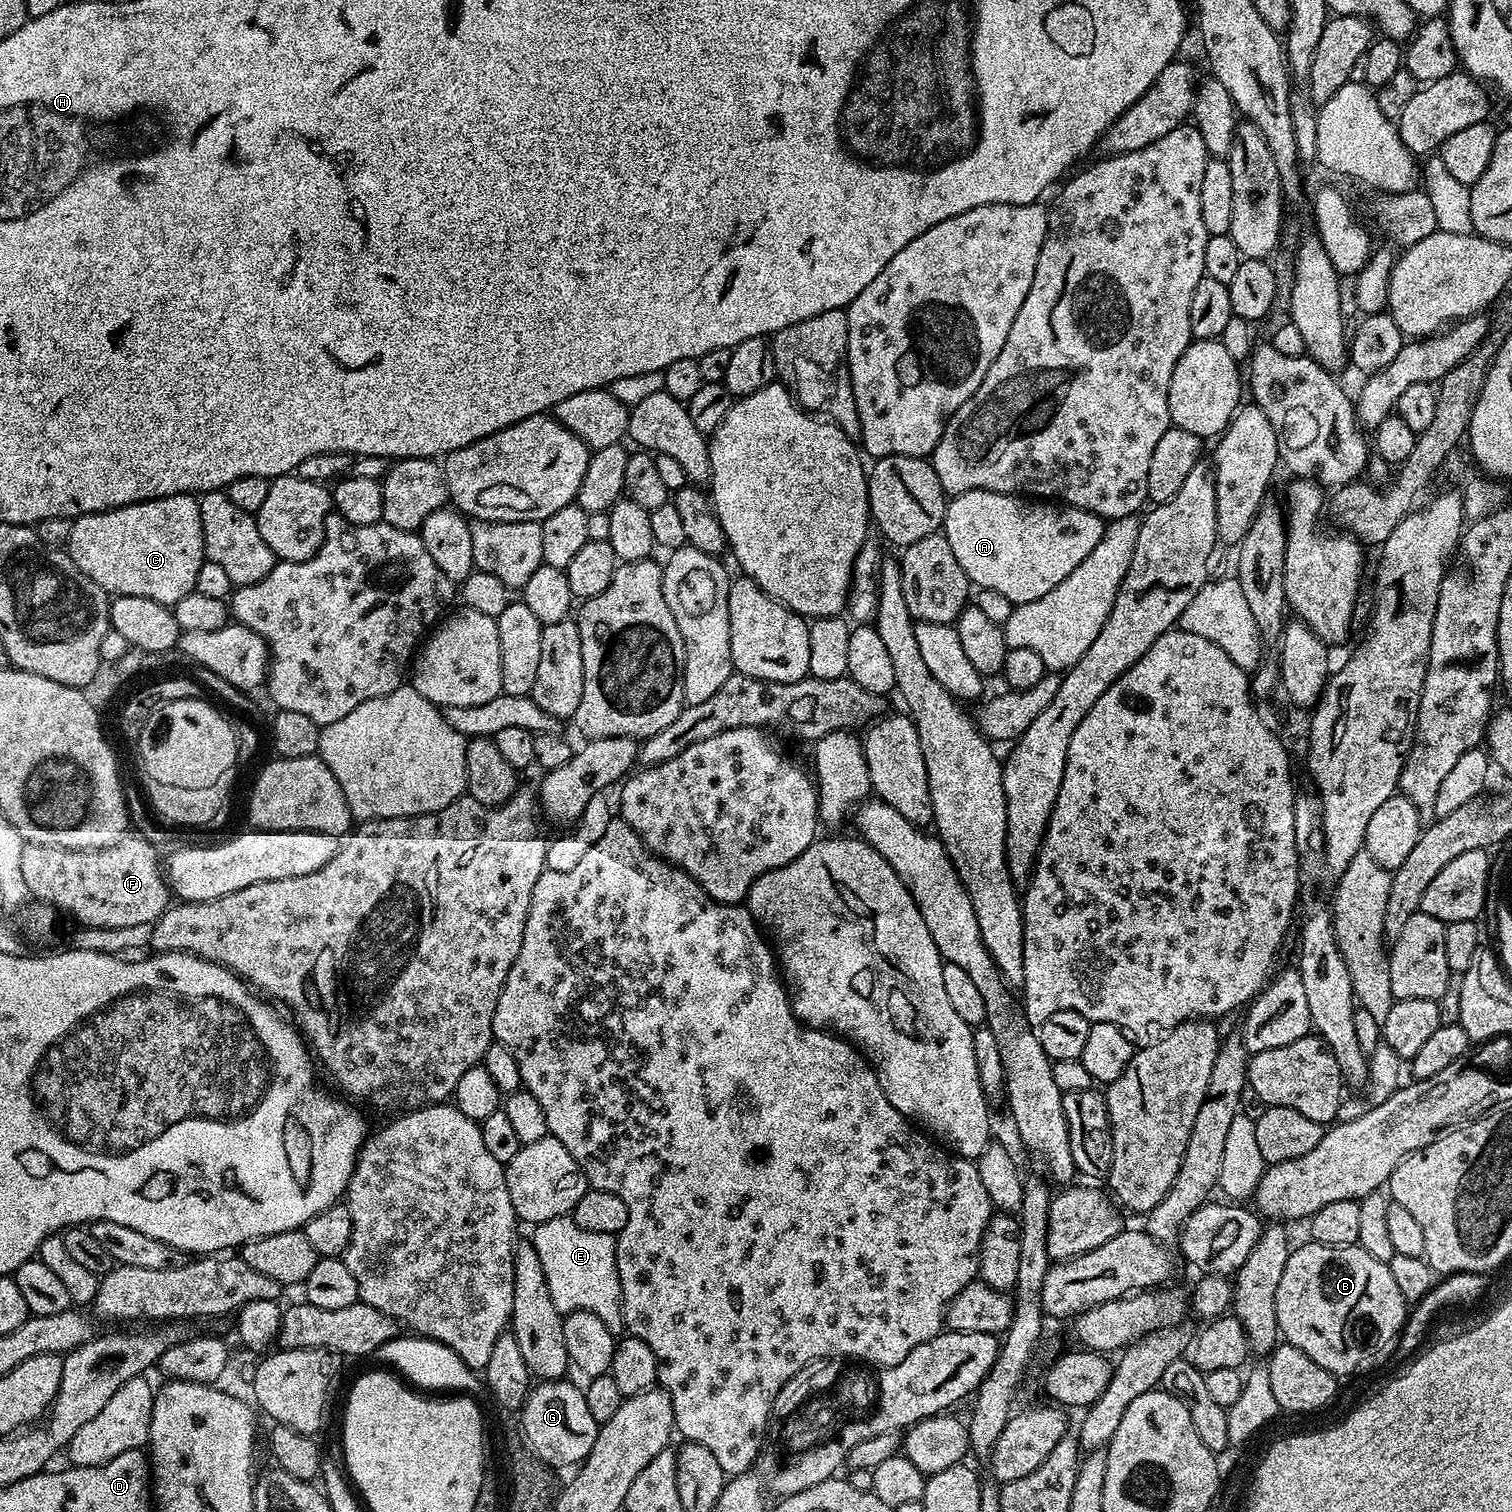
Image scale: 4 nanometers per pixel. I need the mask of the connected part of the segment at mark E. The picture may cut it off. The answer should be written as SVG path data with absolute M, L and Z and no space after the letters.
M571 1215L550 1218L550 1222L542 1222L531 1229L530 1242L534 1250L538 1250L538 1259L542 1262L542 1274L546 1274L546 1286L550 1286L550 1298L554 1298L554 1306L562 1314L569 1312L589 1312L606 1322L606 1330L613 1334L625 1331L622 1314L622 1290L618 1278L618 1262L616 1261L616 1236L598 1234L594 1230L582 1230L571 1218Z

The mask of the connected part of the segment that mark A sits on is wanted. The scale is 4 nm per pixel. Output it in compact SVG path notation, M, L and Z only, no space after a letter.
M972 490L953 495L948 500L948 509L944 515L942 535L950 542L958 566L966 570L969 581L977 589L985 588L1010 598L1013 606L1034 602L1042 594L1050 594L1062 578L1074 570L1098 546L1104 537L1106 522L1101 516L1095 516L1090 510L1071 508L1069 504L1059 502L1037 502L1032 498L1008 496L1004 492L986 492Z

